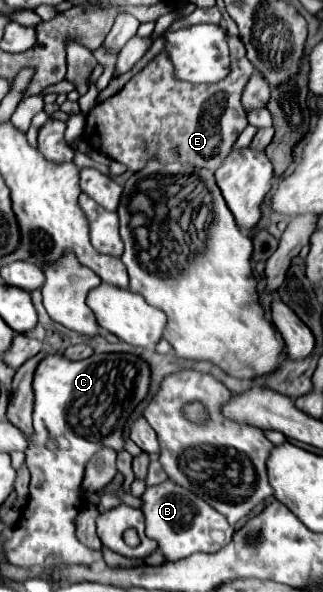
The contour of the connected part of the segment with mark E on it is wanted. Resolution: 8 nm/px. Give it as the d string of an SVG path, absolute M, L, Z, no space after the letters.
M227 35L227 43L229 43L229 55L231 55L231 71L223 81L211 83L211 85L207 83L193 85L189 81L177 79L169 55L165 51L155 55L137 75L131 77L131 81L117 95L105 99L103 103L95 105L89 111L85 119L85 139L89 147L127 165L129 171L133 173L141 171L149 159L157 159L159 163L177 161L183 165L193 165L197 169L217 171L223 159L229 155L241 131L247 127L247 113L241 105L241 93L249 77L253 75L253 65L245 57L245 47L241 39Z

